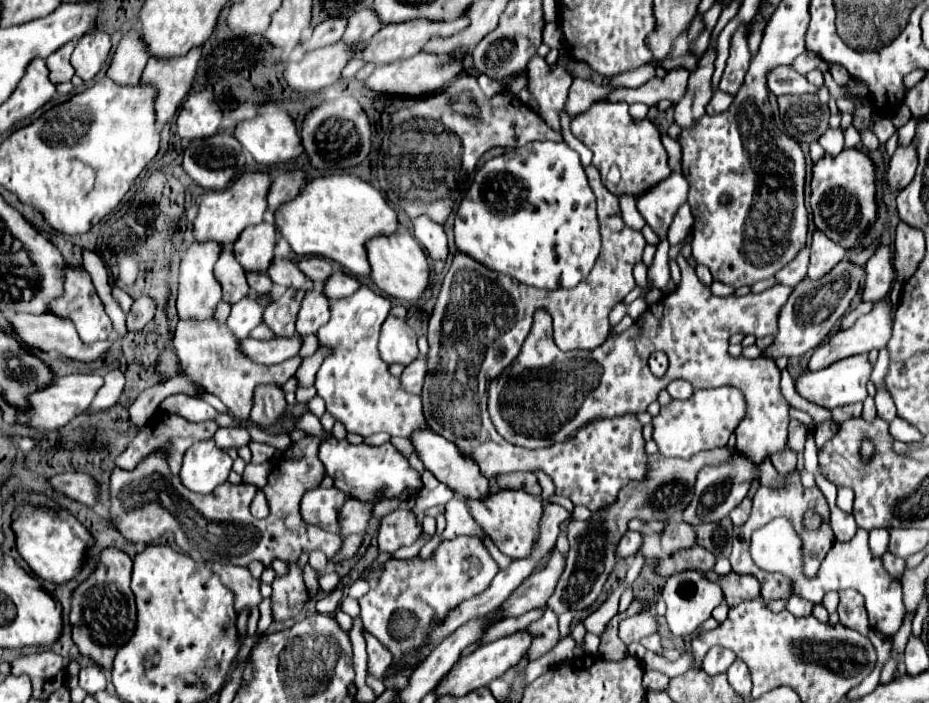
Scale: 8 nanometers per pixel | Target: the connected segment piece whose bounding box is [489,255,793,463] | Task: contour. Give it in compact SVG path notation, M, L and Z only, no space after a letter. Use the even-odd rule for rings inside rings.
M679 255L677 263L683 273L679 287L669 297L653 305L653 309L647 309L645 315L641 315L625 333L607 337L607 341L593 351L559 351L553 343L551 315L547 311L535 311L533 327L519 357L511 365L513 383L489 385L489 415L495 429L513 445L527 449L549 447L557 441L569 439L579 427L593 419L643 413L667 383L673 379L685 379L695 389L729 385L743 393L747 413L745 421L741 421L737 447L745 455L751 455L755 463L761 463L767 455L783 451L787 445L789 405L779 391L779 369L775 361L735 359L727 353L727 345L733 333L751 333L755 337L777 333L779 311L787 303L793 287L773 285L759 295L717 297L697 279L695 269L685 257ZM653 351L663 351L669 357L669 367L663 377L655 377L649 369L647 361ZM555 387L565 389L555 391Z

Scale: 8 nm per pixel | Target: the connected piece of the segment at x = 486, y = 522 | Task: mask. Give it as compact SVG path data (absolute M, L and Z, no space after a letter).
M497 491L479 503L469 501L469 507L473 519L485 529L501 553L511 559L525 559L531 555L543 517L543 503L539 497L527 491Z

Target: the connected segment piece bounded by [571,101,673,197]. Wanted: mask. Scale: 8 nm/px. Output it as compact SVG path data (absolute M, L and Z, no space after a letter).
M593 101L593 105L587 111L571 119L571 131L579 141L591 147L593 165L601 171L603 181L611 163L619 165L621 181L617 185L609 185L613 193L631 193L637 197L673 173L667 163L667 151L661 143L657 127L649 119L633 119L625 101Z

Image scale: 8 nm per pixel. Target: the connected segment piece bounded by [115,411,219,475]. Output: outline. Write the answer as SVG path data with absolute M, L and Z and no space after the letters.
M157 413L149 419L147 425L143 425L141 429L135 431L135 437L131 439L131 443L127 445L127 449L123 453L119 453L115 457L115 465L119 469L135 469L139 459L143 459L143 455L151 453L153 449L159 449L161 445L167 445L169 447L169 469L173 475L179 475L179 469L181 469L181 463L183 463L183 455L185 451L197 443L197 441L203 441L203 439L211 439L217 431L217 423L215 421L203 421L203 423L193 423L193 421L187 421L183 419L181 415L173 415L173 413Z

